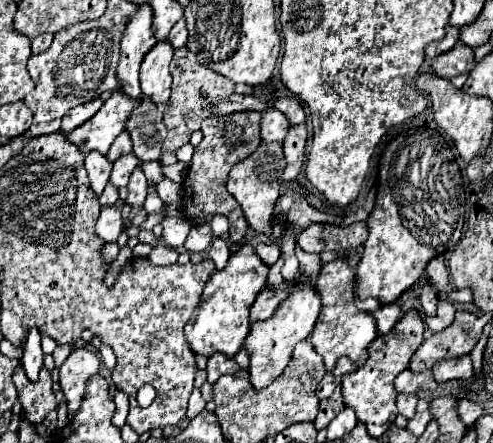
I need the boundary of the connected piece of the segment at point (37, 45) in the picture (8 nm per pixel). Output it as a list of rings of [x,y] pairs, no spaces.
[[[43,33],[43,35],[35,37],[35,39],[33,39],[33,53],[35,53],[35,55],[37,55],[37,53],[43,53],[45,49],[49,49],[51,41],[53,41],[53,35],[51,35],[51,33]]]

